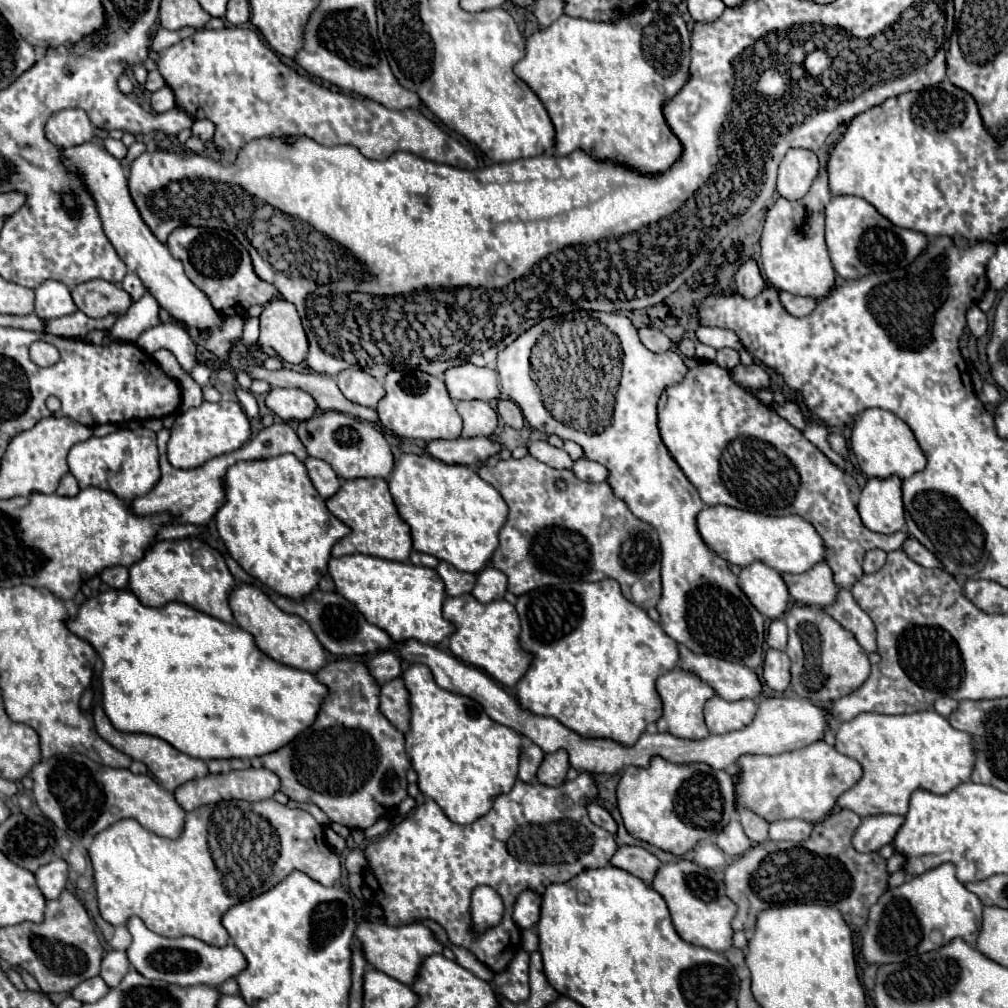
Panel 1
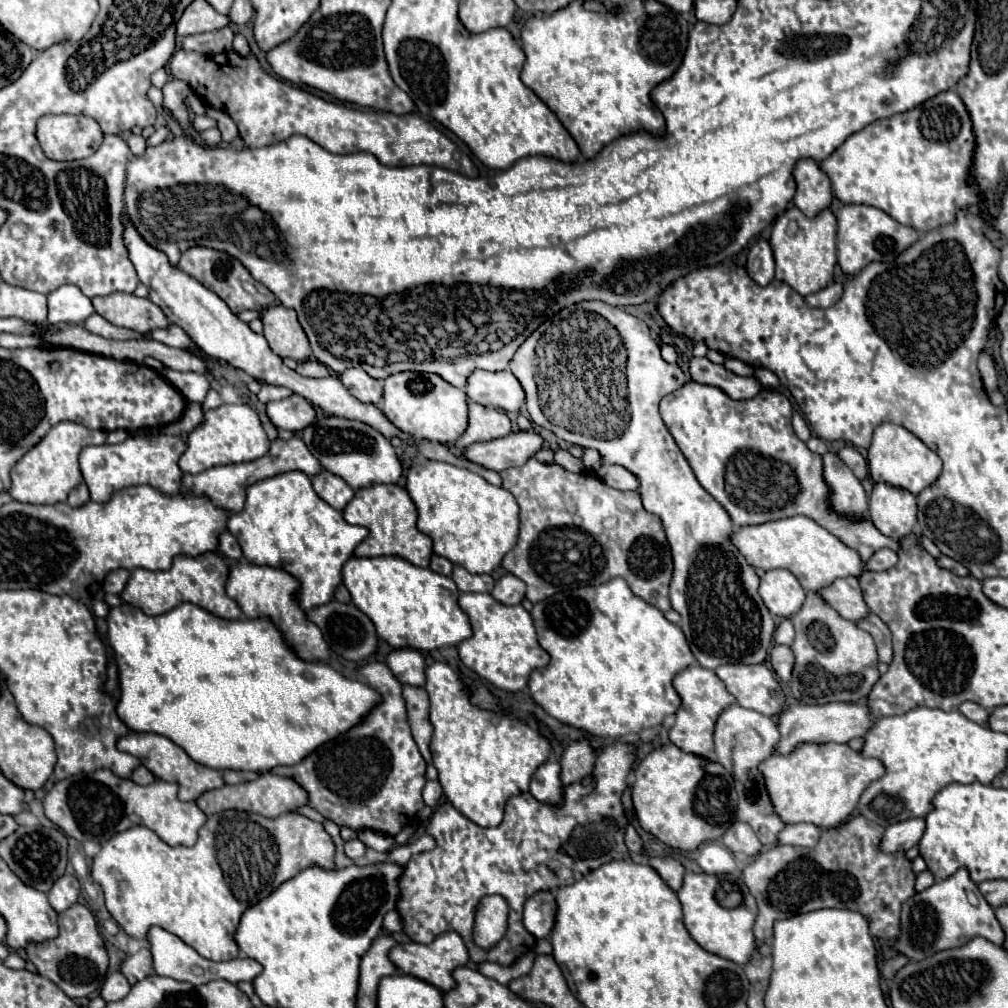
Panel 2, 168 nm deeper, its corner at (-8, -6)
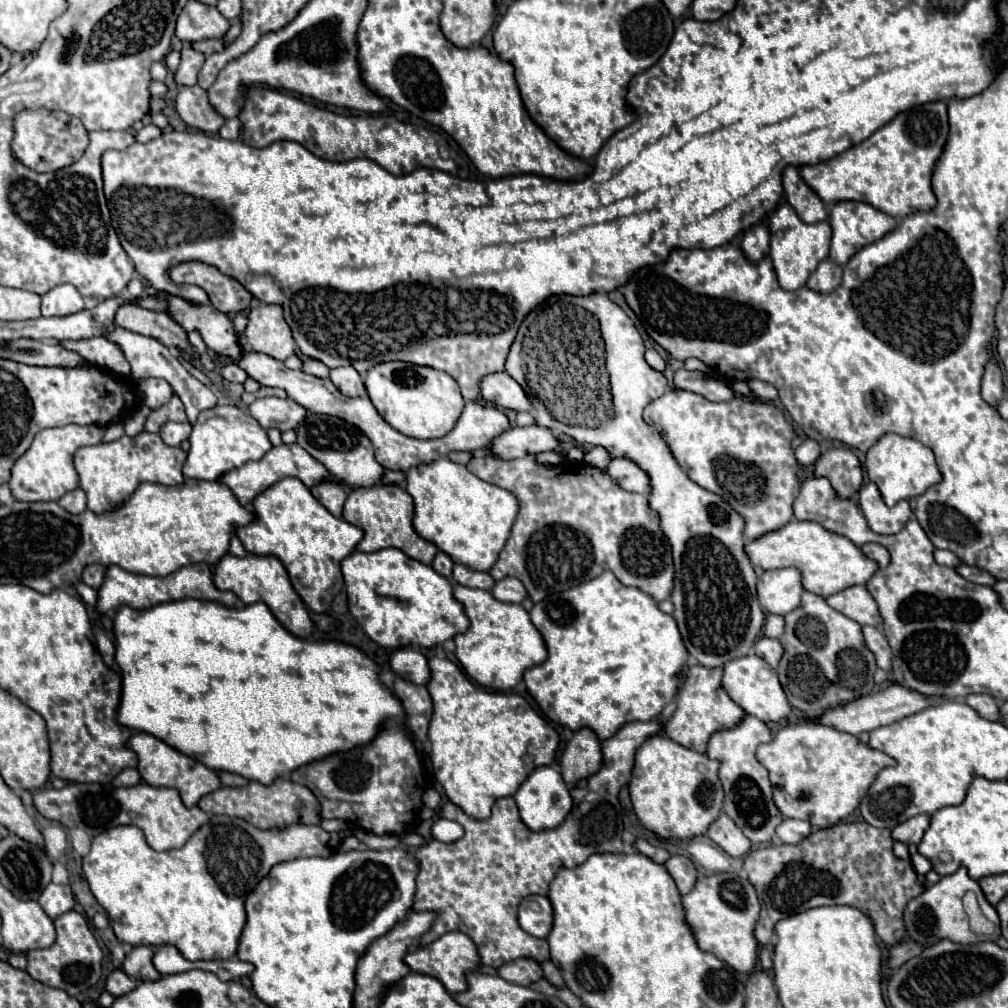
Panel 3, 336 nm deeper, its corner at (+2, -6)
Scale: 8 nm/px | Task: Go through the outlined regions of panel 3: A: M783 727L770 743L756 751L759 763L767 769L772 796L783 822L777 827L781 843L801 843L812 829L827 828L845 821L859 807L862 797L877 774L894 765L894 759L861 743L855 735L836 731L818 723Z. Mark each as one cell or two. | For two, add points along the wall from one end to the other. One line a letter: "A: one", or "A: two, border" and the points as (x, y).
A: two, border (784, 818), (791, 817), (805, 820), (813, 828)

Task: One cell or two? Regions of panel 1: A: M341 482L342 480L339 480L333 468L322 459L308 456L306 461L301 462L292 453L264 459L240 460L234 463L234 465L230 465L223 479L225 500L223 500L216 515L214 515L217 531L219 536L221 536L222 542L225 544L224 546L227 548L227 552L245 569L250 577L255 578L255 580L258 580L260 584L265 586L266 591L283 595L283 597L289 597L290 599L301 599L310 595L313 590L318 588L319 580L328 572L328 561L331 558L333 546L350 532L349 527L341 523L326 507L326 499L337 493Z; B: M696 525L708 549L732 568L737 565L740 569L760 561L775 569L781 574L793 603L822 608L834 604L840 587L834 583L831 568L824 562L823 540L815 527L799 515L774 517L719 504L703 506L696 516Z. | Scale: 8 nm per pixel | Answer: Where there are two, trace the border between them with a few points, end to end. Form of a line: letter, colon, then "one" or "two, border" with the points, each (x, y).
A: two, border (304, 462), (317, 495), (325, 500)
B: two, border (823, 561), (820, 560), (813, 564), (804, 572), (783, 572), (781, 574)

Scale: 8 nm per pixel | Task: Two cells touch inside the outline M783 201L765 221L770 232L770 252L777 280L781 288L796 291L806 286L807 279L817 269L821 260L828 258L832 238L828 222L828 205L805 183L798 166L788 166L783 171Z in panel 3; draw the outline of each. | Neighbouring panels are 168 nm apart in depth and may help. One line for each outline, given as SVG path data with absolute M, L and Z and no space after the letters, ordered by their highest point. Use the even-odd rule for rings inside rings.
M788 166L783 171L783 201L789 203L801 221L813 224L828 220L828 205L805 183L798 166Z
M782 201L765 221L770 232L770 252L777 280L781 288L796 291L806 286L807 279L817 269L821 260L828 258L832 238L828 220L808 224L801 221L793 207Z

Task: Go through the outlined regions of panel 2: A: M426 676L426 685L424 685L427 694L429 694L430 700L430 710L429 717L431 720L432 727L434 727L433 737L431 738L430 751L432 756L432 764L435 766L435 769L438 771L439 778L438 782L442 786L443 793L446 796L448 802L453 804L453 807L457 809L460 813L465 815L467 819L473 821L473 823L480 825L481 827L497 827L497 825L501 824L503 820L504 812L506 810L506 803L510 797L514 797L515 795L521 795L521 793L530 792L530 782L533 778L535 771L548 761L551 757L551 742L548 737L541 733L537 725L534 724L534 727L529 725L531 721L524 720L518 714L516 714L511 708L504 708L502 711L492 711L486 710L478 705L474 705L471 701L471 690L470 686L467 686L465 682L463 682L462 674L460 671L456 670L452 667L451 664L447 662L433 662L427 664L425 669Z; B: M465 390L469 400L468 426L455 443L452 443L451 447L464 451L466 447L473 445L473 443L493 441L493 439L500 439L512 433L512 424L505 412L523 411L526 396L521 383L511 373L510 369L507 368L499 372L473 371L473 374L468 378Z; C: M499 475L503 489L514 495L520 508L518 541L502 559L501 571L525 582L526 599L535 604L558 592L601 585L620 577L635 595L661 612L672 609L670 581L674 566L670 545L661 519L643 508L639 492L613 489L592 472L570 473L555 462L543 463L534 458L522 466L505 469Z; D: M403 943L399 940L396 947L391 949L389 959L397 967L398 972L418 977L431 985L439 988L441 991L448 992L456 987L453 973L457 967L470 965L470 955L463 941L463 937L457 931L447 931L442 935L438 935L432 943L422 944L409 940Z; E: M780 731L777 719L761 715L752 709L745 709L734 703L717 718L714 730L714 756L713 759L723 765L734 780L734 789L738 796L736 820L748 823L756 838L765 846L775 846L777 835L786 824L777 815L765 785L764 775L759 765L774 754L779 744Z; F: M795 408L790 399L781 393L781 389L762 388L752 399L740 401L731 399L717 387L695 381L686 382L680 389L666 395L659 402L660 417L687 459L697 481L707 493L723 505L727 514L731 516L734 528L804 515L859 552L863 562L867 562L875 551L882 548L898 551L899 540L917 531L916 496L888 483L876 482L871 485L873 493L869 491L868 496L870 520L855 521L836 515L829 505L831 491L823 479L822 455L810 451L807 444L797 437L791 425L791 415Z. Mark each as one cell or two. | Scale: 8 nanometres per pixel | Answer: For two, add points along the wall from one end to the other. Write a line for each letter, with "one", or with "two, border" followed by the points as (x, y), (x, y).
A: one
B: two, border (469, 402), (479, 402), (505, 411)
C: one
D: one
E: one
F: two, border (870, 520), (882, 534), (898, 540)

